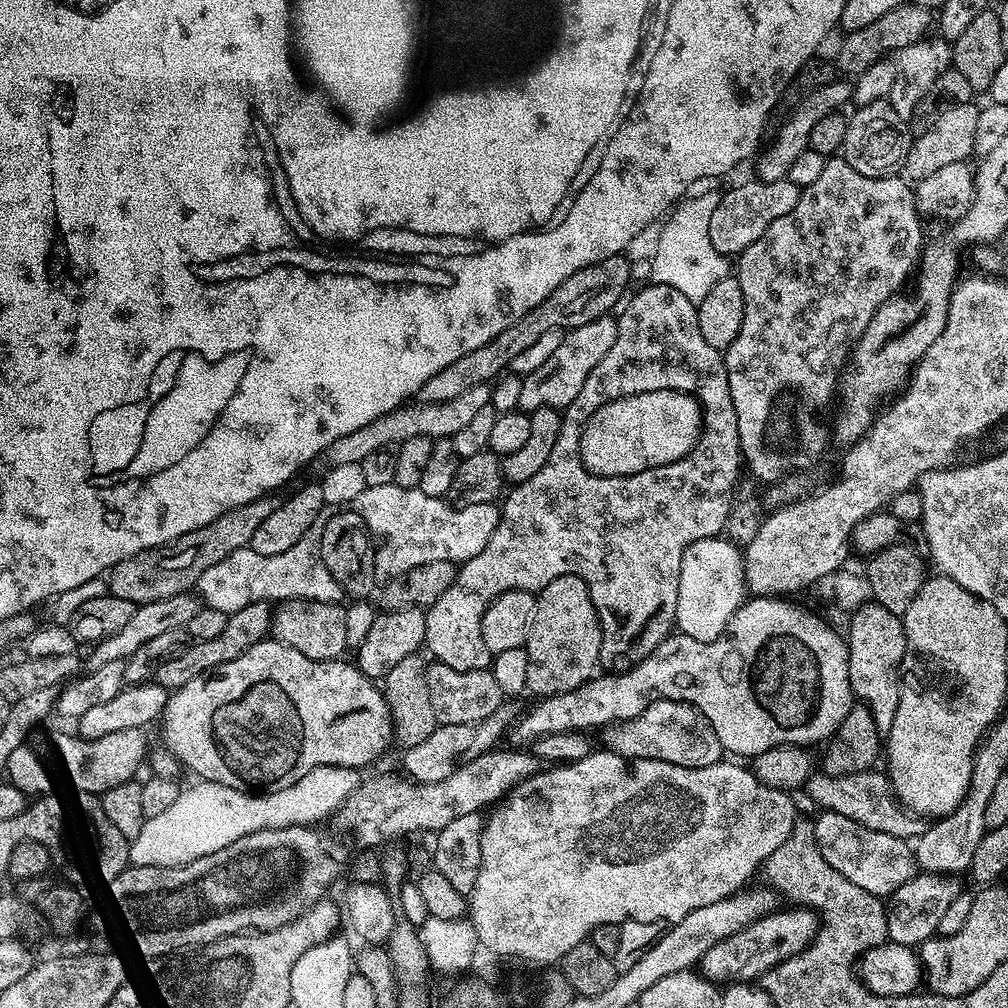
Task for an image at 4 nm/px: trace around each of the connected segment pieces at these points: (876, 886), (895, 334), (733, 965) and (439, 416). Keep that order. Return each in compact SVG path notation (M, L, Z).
M821 811L819 815L812 826L818 850L822 850L822 858L826 858L842 878L850 878L854 886L862 886L862 890L870 894L887 898L898 886L906 886L906 882L918 874L916 853L909 841L870 830L850 818L842 818L842 814Z
M929 243L914 276L916 293L913 296L893 296L876 311L874 318L870 318L870 324L851 349L852 373L848 376L848 388L852 393L845 398L844 409L836 420L835 443L837 440L843 446L851 446L864 437L881 407L880 400L895 397L907 384L922 354L934 346L938 334L942 334L946 326L946 314L958 283L956 271L959 268L960 260L950 245Z
M788 906L785 912L777 910L763 916L749 928L743 928L738 934L730 934L730 938L710 946L710 950L706 950L706 954L700 960L698 971L700 975L720 986L729 982L755 981L774 966L794 958L802 950L809 948L820 931L821 923L821 917L811 908Z
M479 384L470 386L463 394L458 394L458 398L450 398L450 402L438 402L437 404L421 404L419 402L408 402L393 412L388 412L382 418L362 426L362 430L354 430L354 434L346 434L338 438L328 449L326 456L332 464L342 462L358 462L359 464L366 458L366 454L374 454L374 450L379 448L391 449L399 446L406 438L418 438L419 436L429 436L433 442L450 438L458 434L458 430L464 427L482 410L484 404L489 403L492 398L491 387Z

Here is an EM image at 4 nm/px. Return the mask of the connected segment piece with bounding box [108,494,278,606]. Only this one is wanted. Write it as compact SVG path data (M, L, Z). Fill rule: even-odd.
M275 495L260 496L254 502L222 513L217 520L198 530L190 530L170 542L142 550L142 554L134 554L118 562L110 570L109 593L139 606L146 602L158 602L162 598L174 598L174 594L195 589L202 574L206 574L214 562L222 562L226 554L234 554L234 550L251 545L254 530L258 530L258 526L274 514L277 503Z

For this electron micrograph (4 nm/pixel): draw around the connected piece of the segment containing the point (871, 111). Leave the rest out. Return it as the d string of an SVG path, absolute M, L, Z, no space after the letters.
M888 100L870 102L870 106L856 108L853 113L848 116L842 159L850 166L854 166L854 170L858 170L858 174L893 175L903 165L914 139L909 121L903 120L898 114L898 110L894 110L894 106Z

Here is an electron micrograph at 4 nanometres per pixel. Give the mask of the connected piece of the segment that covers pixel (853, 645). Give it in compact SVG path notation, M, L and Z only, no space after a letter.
M875 602L863 604L857 612L851 613L849 620L852 621L848 624L848 632L846 631L846 643L848 645L848 669L850 670L852 695L863 707L870 710L880 733L886 734L894 722L894 714L898 714L900 664L904 661L906 654L904 622L901 617L890 614L890 610L886 610L886 606Z

